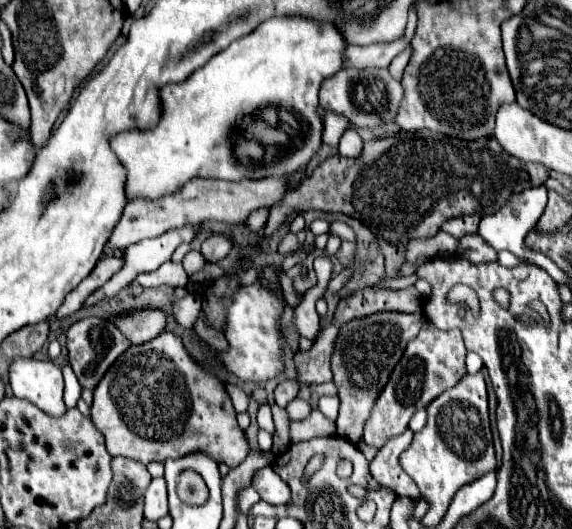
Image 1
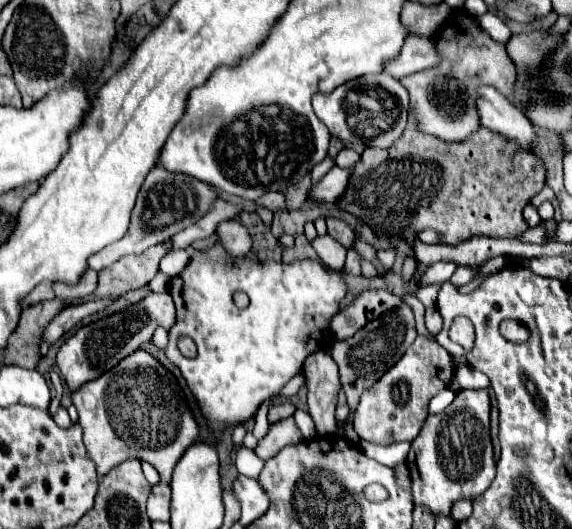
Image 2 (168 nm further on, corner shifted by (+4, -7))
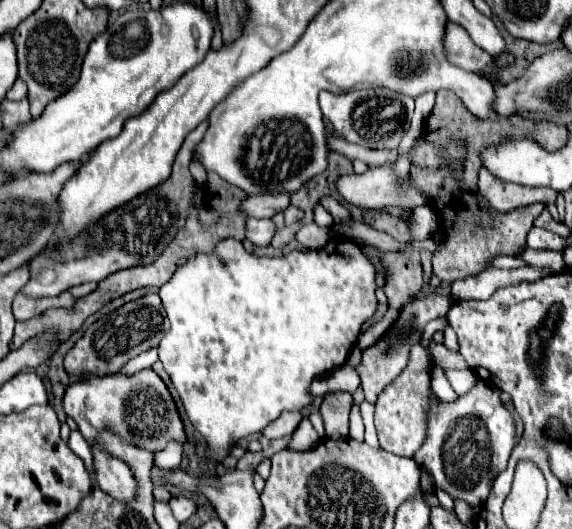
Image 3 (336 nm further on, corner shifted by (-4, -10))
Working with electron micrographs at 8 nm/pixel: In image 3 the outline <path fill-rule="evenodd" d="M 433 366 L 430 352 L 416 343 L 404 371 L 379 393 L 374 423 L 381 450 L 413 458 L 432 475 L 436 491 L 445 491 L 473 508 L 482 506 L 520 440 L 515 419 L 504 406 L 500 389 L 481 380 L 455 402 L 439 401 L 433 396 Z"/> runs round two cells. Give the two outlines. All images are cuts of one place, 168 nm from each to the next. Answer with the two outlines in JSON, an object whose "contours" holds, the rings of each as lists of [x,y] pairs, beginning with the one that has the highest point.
{"contours":[[[[420,342],[416,343],[411,347],[404,371],[379,393],[375,402],[374,423],[382,446],[381,450],[393,455],[413,458],[416,451],[424,444],[429,409],[434,398],[431,384],[433,366],[430,352],[426,351]]],[[[481,380],[455,402],[442,402],[434,397],[426,440],[413,460],[432,475],[436,491],[445,491],[453,500],[465,501],[473,508],[482,506],[520,440],[512,416],[504,406],[500,389]]]]}

